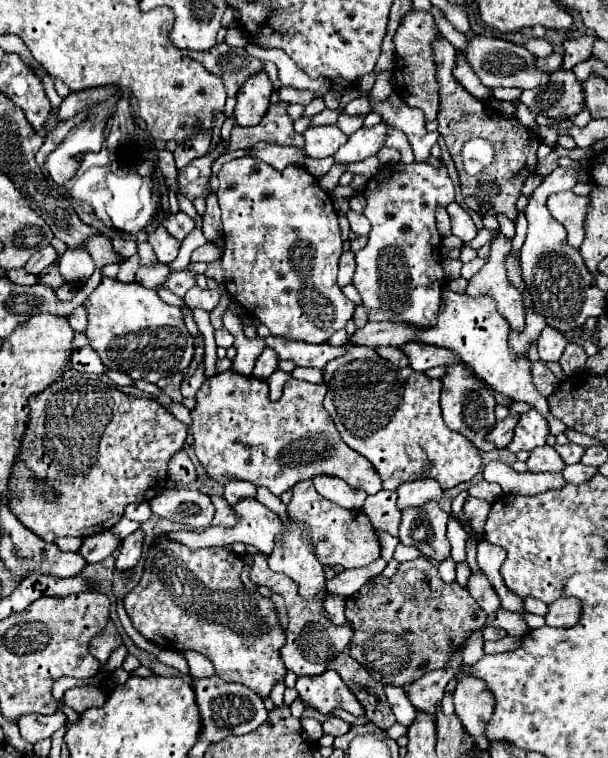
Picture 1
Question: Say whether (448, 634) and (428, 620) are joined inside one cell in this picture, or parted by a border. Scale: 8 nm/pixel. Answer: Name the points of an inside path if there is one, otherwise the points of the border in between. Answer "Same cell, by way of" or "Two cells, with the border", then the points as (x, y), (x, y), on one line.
Same cell, by way of (437, 628)

